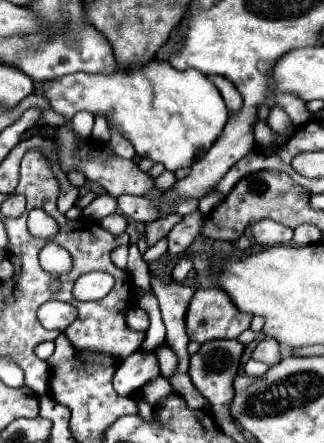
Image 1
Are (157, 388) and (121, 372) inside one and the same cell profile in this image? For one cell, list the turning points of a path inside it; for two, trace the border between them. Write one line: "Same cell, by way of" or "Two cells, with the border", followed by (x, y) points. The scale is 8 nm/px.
Two cells, with the border (140, 395), (141, 390), (144, 388), (144, 385), (148, 383), (148, 381), (151, 381), (152, 379), (158, 377), (159, 374)

